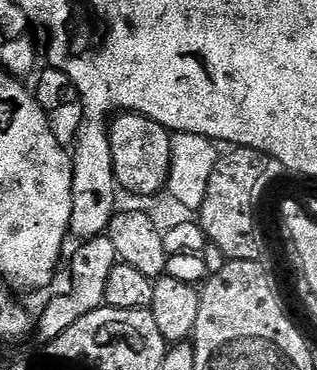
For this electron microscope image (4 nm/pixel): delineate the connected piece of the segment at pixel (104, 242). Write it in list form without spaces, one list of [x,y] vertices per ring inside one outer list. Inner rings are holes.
[[[105,233],[80,242],[78,245],[80,247],[76,249],[75,256],[71,259],[72,291],[68,295],[59,295],[56,299],[49,300],[43,316],[40,319],[38,316],[37,335],[39,331],[43,341],[55,339],[61,333],[65,333],[65,329],[69,329],[73,321],[93,313],[105,304],[105,285],[109,281],[109,273],[113,273],[119,258],[117,249],[113,249],[113,241]]]

